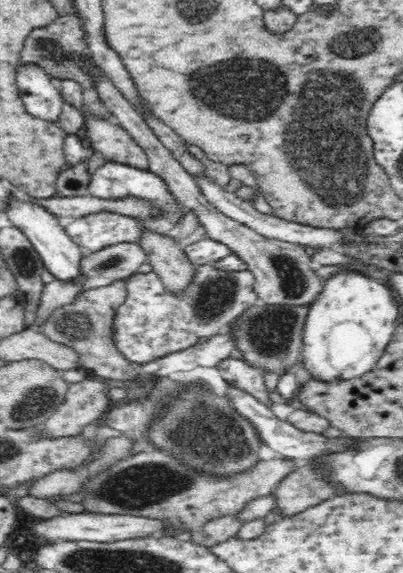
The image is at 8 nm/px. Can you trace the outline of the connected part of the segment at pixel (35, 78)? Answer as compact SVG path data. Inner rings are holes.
M19 62L16 83L21 101L32 116L55 124L64 104L60 88L53 84L49 73L39 65Z

